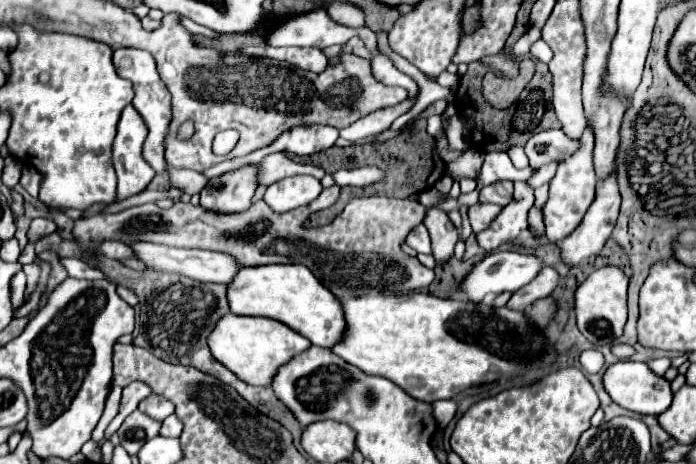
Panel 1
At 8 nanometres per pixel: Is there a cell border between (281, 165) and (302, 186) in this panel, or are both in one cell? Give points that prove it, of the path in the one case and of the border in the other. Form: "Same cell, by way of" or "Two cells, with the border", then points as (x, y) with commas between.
Two cells, with the border (268, 187), (272, 183), (275, 183), (277, 180), (289, 176), (309, 175), (320, 180)

